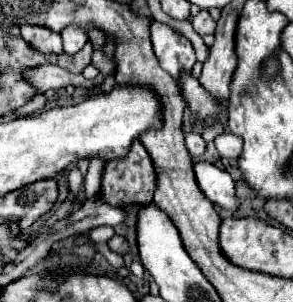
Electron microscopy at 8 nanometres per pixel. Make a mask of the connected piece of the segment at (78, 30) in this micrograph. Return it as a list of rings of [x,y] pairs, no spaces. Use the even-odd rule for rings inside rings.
[[[68,25],[68,27],[64,27],[62,31],[60,31],[60,35],[62,35],[62,49],[64,49],[64,53],[68,53],[68,55],[74,55],[74,53],[78,53],[84,45],[86,45],[86,31],[82,29],[82,27],[78,27],[78,25]]]

